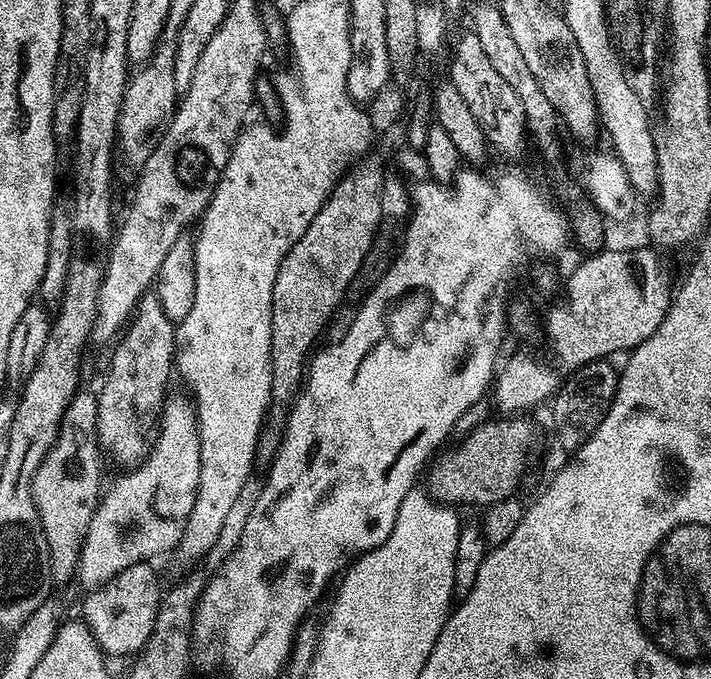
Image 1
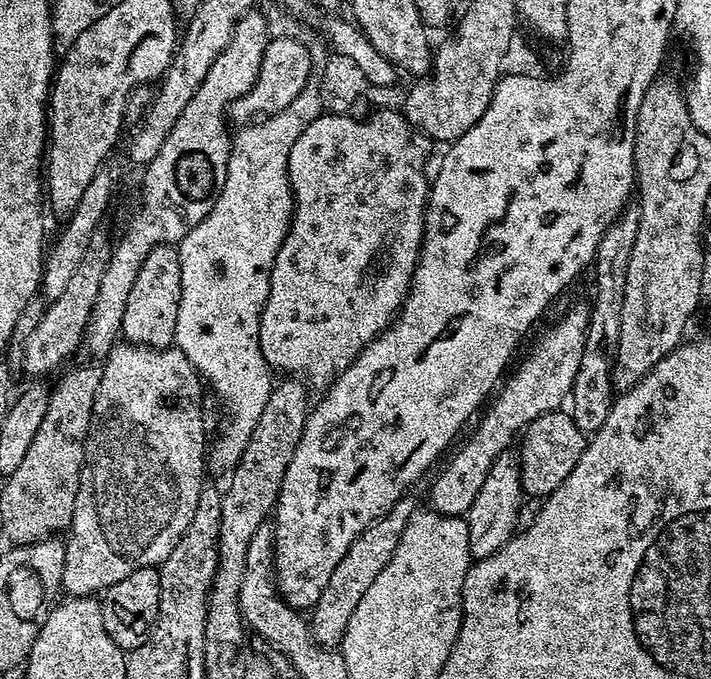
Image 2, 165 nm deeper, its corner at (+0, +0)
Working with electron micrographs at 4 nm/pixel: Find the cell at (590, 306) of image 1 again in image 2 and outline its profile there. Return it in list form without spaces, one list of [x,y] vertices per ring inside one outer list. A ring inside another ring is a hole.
[[[587,303],[574,305],[561,320],[554,321],[537,338],[536,345],[528,352],[528,357],[511,369],[494,399],[483,409],[479,417],[481,420],[472,437],[443,461],[444,469],[437,474],[432,489],[426,492],[427,499],[428,496],[432,499],[431,507],[435,511],[443,512],[445,516],[467,517],[474,497],[486,482],[486,474],[490,474],[490,466],[494,466],[496,459],[509,451],[512,435],[516,431],[519,433],[527,429],[528,425],[542,414],[565,407],[566,401],[572,395],[572,383],[574,374],[578,374],[578,362],[584,353],[589,315],[590,308]]]

